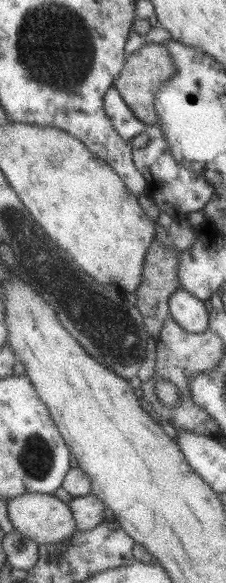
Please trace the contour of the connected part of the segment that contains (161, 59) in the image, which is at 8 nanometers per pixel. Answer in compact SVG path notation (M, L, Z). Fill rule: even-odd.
M142 43L140 48L126 55L123 66L113 82L112 88L119 93L119 97L127 105L131 114L141 122L149 125L156 124L156 116L152 107L155 92L164 86L167 80L171 80L175 67L167 52L166 43Z

